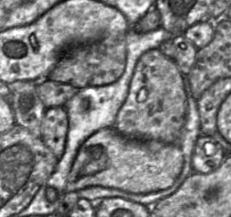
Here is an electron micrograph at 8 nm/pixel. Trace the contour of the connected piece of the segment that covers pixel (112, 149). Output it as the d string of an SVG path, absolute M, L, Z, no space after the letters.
M113 127L102 128L80 146L68 175L65 193L100 186L127 193L149 194L172 186L183 164L184 157L178 144L128 139Z

